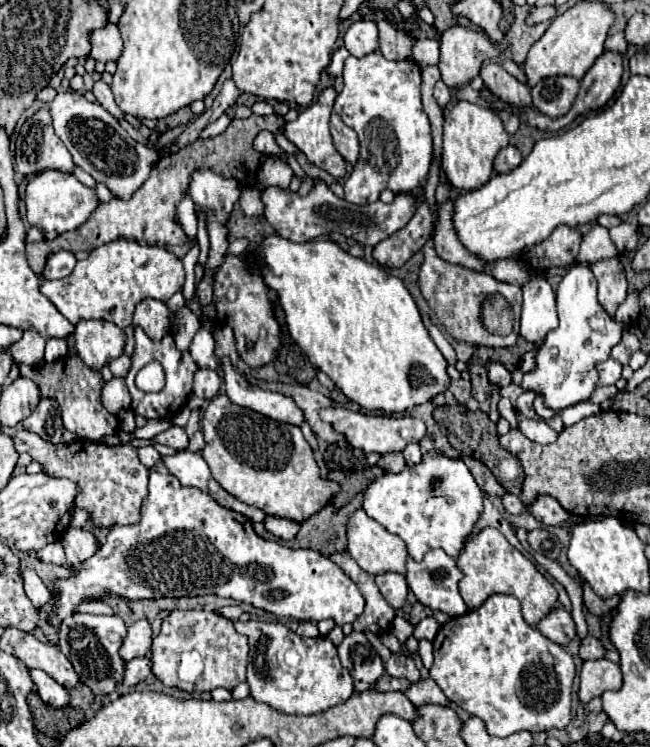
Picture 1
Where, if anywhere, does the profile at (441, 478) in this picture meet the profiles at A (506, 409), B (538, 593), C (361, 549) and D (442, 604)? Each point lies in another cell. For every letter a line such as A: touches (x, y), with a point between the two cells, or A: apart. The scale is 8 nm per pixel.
A: apart
B: touches (462, 544)
C: touches (387, 530)
D: touches (430, 551)

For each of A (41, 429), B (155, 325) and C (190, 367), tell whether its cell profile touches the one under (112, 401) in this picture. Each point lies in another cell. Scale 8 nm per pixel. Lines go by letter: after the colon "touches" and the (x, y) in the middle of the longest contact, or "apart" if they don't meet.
A: apart
B: apart
C: touches (128, 392)

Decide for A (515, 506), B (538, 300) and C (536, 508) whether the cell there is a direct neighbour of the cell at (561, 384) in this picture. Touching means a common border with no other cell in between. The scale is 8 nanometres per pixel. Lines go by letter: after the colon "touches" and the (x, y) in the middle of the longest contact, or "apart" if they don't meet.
A: apart
B: touches (557, 316)
C: apart

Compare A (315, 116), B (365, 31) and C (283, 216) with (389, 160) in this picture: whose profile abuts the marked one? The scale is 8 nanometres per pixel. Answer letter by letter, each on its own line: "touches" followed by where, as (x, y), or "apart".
A: touches (333, 102)
B: touches (364, 55)
C: touches (359, 204)

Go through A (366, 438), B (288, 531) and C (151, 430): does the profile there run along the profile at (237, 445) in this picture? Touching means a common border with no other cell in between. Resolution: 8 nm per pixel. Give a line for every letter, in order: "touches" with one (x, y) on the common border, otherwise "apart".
A: apart
B: touches (283, 517)
C: apart

